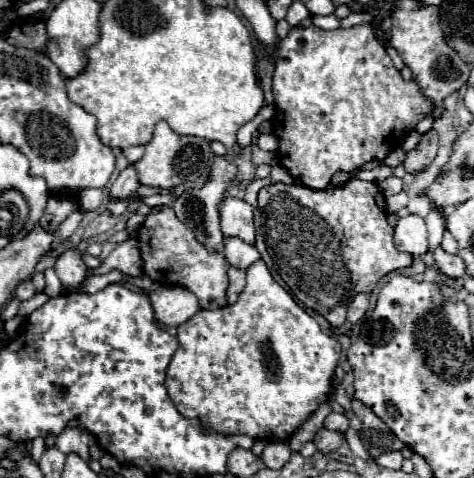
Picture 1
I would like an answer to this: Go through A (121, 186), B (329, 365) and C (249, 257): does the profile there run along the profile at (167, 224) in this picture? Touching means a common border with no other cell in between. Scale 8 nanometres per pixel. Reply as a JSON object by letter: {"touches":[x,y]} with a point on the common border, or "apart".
{"A":"apart","B":{"touches":[214,307]},"C":{"touches":[225,258]}}

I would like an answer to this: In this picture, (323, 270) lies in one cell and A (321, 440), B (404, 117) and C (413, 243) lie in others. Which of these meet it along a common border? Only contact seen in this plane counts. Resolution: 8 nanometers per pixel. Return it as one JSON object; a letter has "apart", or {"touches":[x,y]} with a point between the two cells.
{"A":"apart","B":{"touches":[311,187]},"C":{"touches":[399,249]}}

